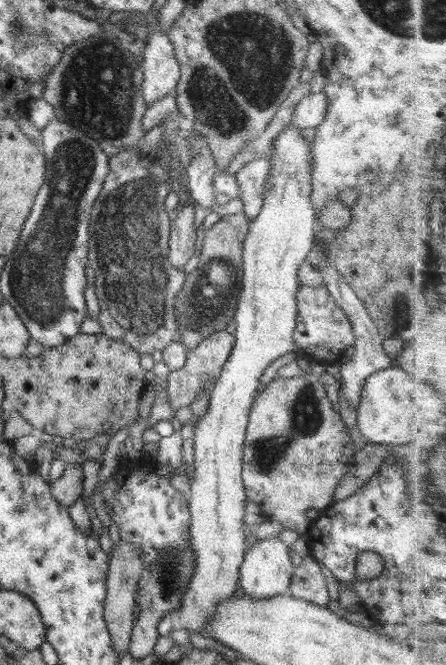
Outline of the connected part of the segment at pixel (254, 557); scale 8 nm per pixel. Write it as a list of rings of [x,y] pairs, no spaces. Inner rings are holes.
[[[278,537],[260,539],[244,553],[244,561],[240,566],[240,586],[244,593],[255,599],[272,598],[278,595],[290,595],[290,579],[293,567],[290,560],[290,547]]]

